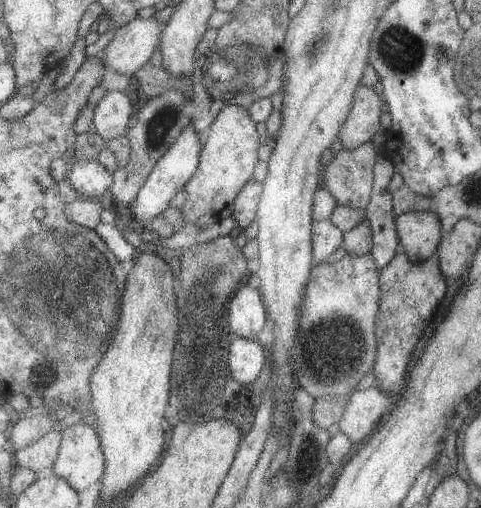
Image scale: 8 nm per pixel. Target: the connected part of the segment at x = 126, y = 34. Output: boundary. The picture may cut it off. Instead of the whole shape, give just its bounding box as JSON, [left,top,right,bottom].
[94,17,164,77]

